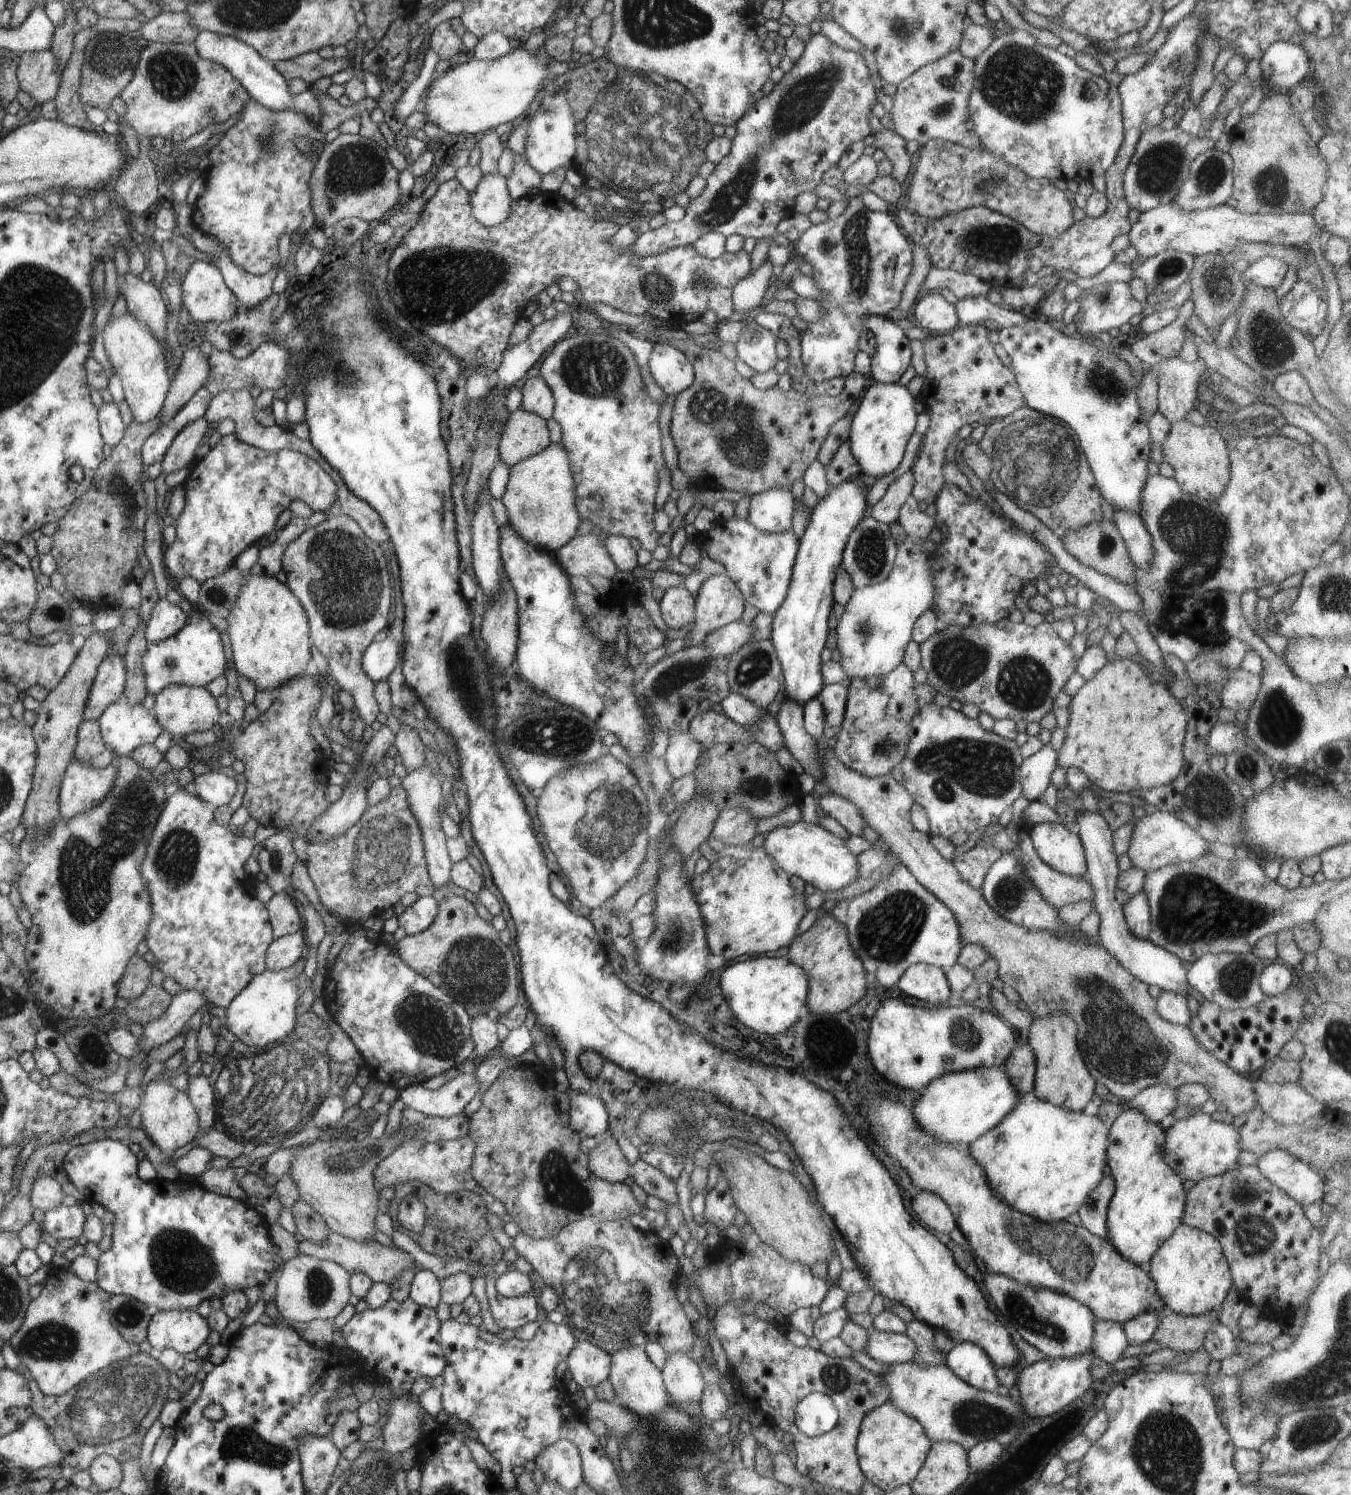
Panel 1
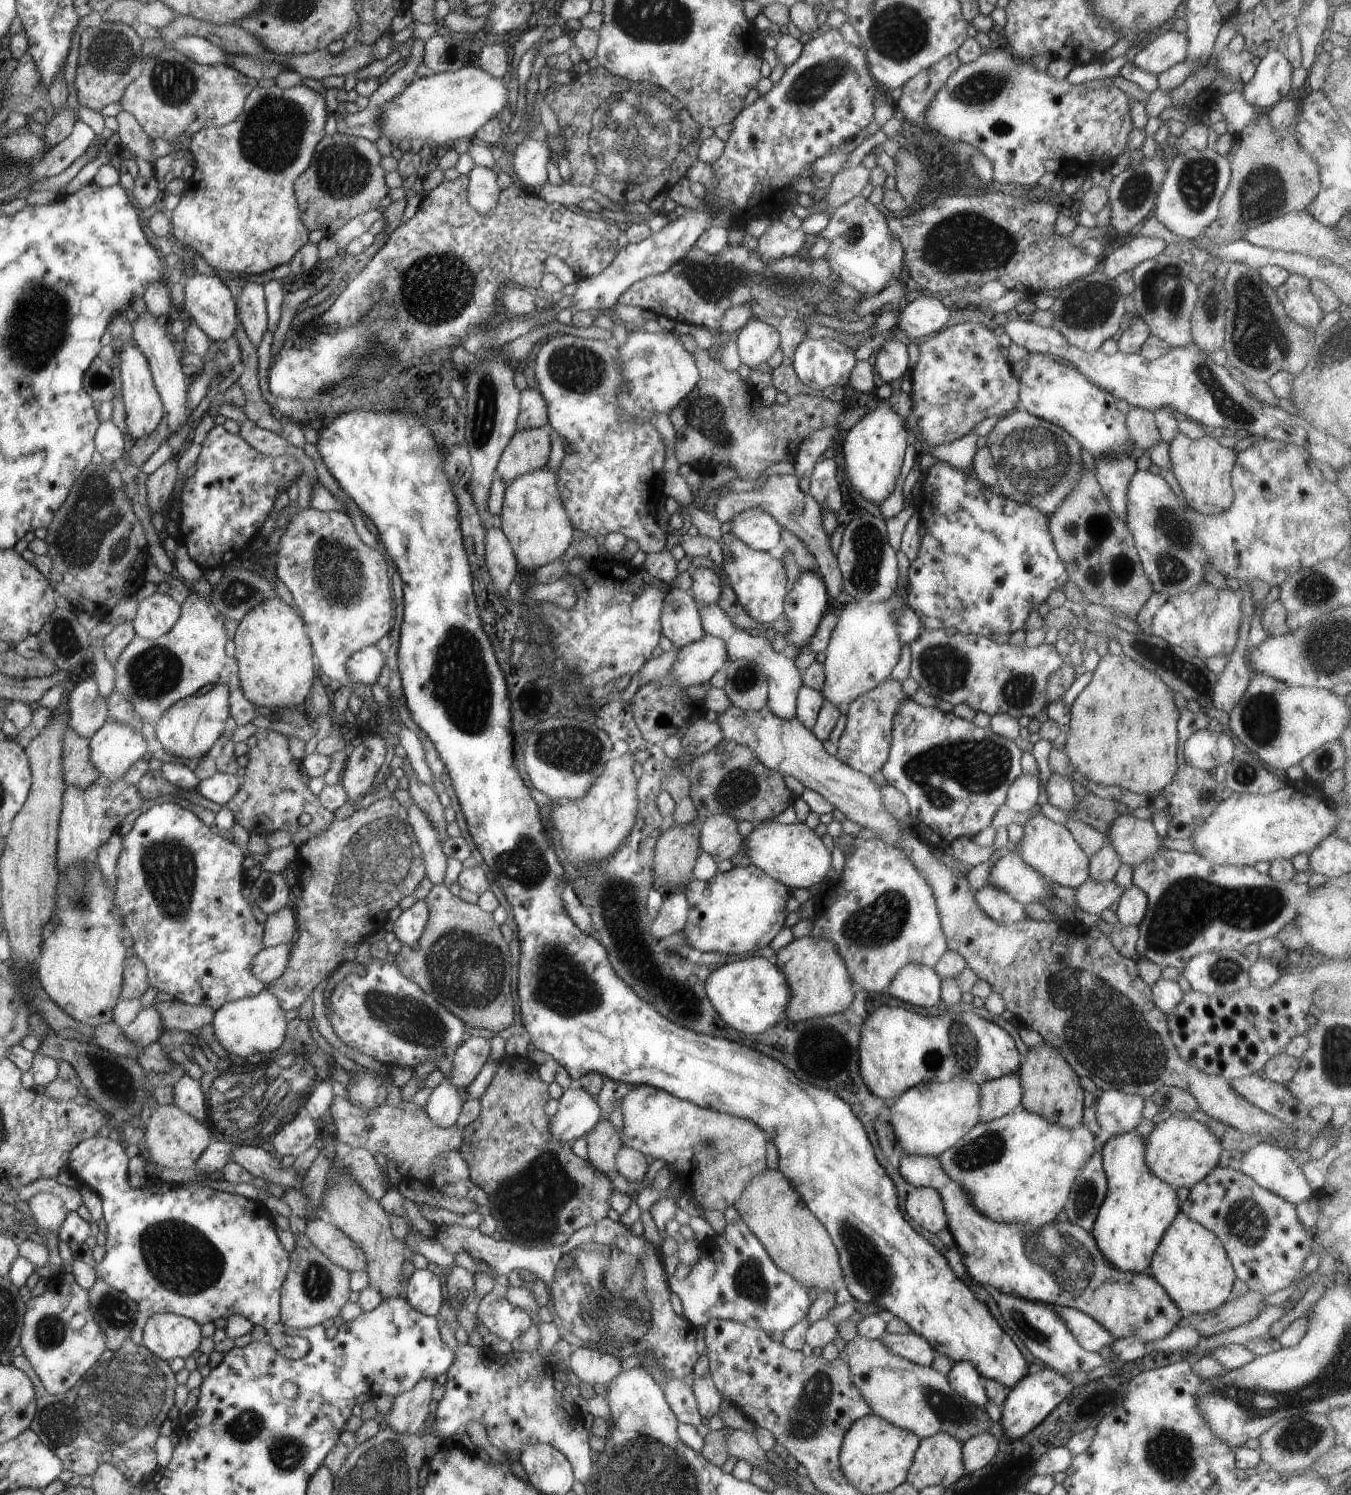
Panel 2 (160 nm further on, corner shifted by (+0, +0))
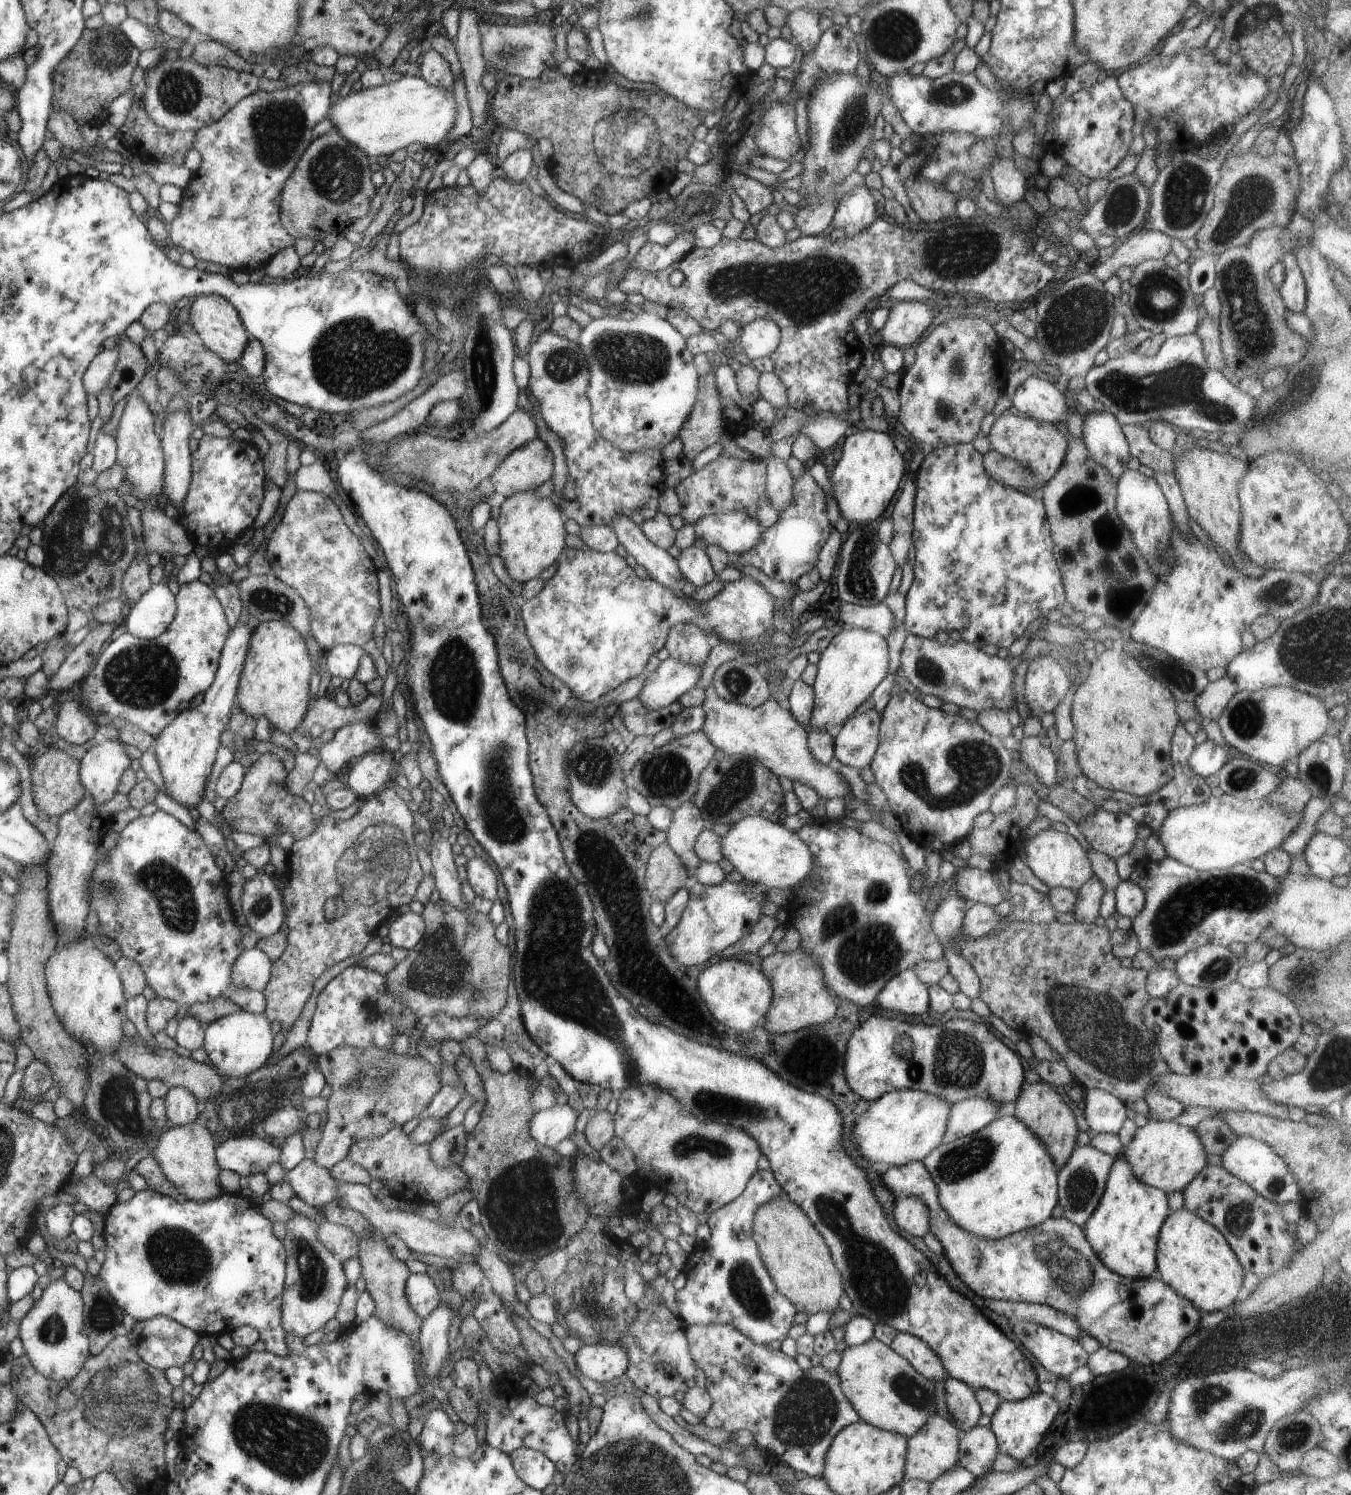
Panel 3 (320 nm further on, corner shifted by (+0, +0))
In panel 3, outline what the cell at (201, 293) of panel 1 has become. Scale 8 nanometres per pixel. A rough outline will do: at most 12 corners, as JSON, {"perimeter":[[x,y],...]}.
{"perimeter":[[200,294],[186,318],[204,346],[237,362],[250,335],[224,296]]}

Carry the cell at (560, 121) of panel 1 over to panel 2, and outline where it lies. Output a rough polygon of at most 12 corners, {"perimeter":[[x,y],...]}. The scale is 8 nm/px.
{"perimeter":[[528,138],[513,172],[528,188],[544,186],[550,145]]}

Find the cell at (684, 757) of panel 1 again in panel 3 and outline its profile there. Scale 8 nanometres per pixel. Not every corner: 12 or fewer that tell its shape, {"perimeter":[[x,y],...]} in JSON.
{"perimeter":[[684,802],[673,811],[667,844],[690,872],[700,864],[694,851],[707,828],[700,808]]}

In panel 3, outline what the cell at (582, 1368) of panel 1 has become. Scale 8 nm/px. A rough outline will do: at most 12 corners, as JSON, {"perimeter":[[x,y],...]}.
{"perimeter":[[614,1343],[584,1344],[575,1356],[586,1378],[600,1383],[625,1375],[629,1358]]}

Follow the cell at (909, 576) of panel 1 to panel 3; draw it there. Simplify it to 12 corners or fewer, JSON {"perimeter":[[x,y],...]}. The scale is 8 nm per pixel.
{"perimeter":[[846,627],[820,653],[807,732],[844,725],[889,674],[887,638]]}

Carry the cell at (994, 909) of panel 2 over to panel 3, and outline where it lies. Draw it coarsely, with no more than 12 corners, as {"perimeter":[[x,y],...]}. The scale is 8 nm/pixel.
{"perimeter":[[974,902],[967,908],[962,934],[982,938],[1006,916],[996,906]]}

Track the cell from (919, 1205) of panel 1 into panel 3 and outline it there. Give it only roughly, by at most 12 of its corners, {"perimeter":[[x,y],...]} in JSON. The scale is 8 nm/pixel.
{"perimeter":[[917,1197],[895,1200],[898,1228],[914,1238],[929,1231],[929,1210]]}

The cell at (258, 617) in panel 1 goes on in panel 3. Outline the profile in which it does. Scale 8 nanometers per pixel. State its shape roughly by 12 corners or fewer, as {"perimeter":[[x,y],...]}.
{"perimeter":[[286,620],[258,621],[238,707],[291,734],[314,664]]}

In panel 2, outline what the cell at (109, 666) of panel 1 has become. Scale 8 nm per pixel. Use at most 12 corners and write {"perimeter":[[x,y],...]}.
{"perimeter":[[93,676],[65,701],[69,728],[91,739],[108,722]]}

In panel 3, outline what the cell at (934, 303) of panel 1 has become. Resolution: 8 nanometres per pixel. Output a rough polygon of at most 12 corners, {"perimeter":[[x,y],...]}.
{"perimeter":[[899,301],[890,310],[882,340],[916,347],[931,325],[931,304]]}

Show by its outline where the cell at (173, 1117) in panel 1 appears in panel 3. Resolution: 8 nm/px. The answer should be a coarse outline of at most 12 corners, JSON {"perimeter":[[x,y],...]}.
{"perimeter":[[202,1121],[170,1126],[152,1156],[187,1200],[222,1196]]}

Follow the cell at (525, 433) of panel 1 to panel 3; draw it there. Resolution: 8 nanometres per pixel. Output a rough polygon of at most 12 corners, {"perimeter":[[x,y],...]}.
{"perimeter":[[532,440],[488,481],[506,498],[552,478],[552,452]]}

